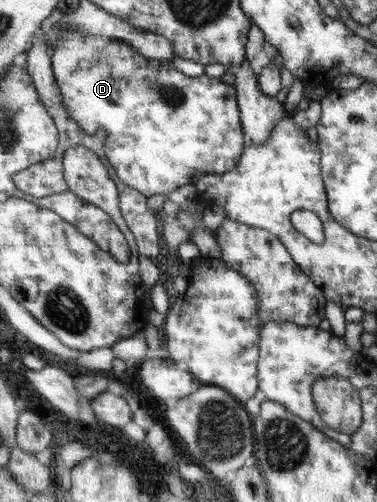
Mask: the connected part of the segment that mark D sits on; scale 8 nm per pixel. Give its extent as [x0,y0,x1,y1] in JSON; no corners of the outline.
[50,31,245,195]

